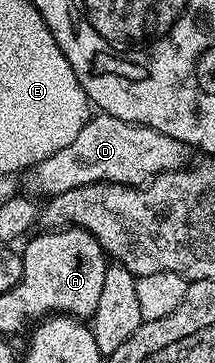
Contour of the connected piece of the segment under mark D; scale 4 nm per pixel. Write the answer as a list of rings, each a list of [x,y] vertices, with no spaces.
[[[100,112],[89,117],[87,124],[66,148],[58,148],[54,156],[29,166],[23,171],[24,186],[29,195],[55,196],[79,186],[108,182],[113,186],[145,186],[160,174],[181,169],[189,161],[189,147],[149,126],[139,126]]]

